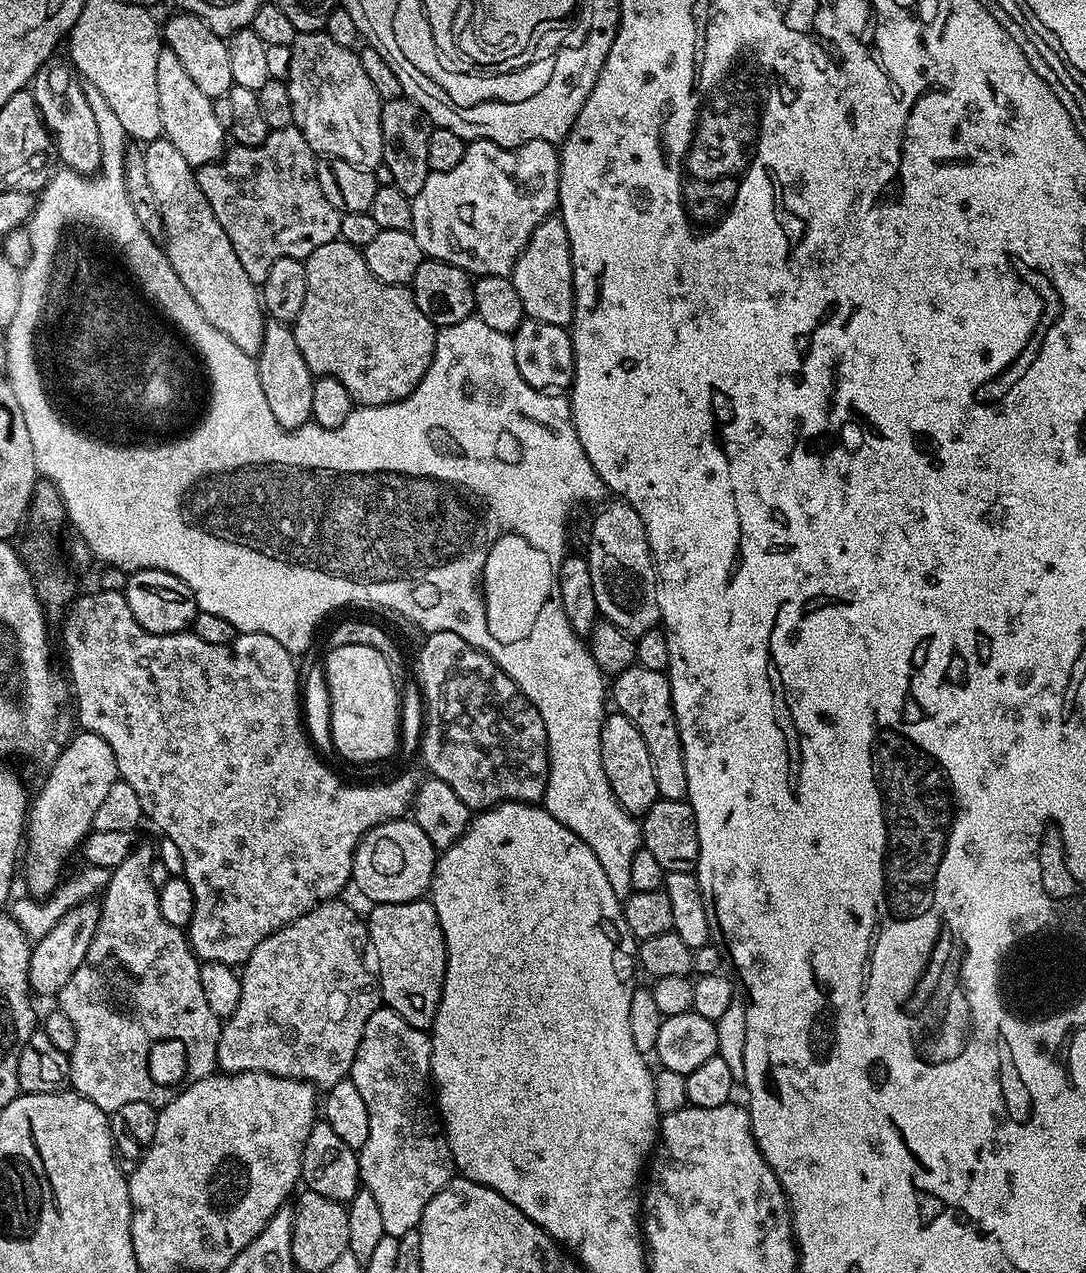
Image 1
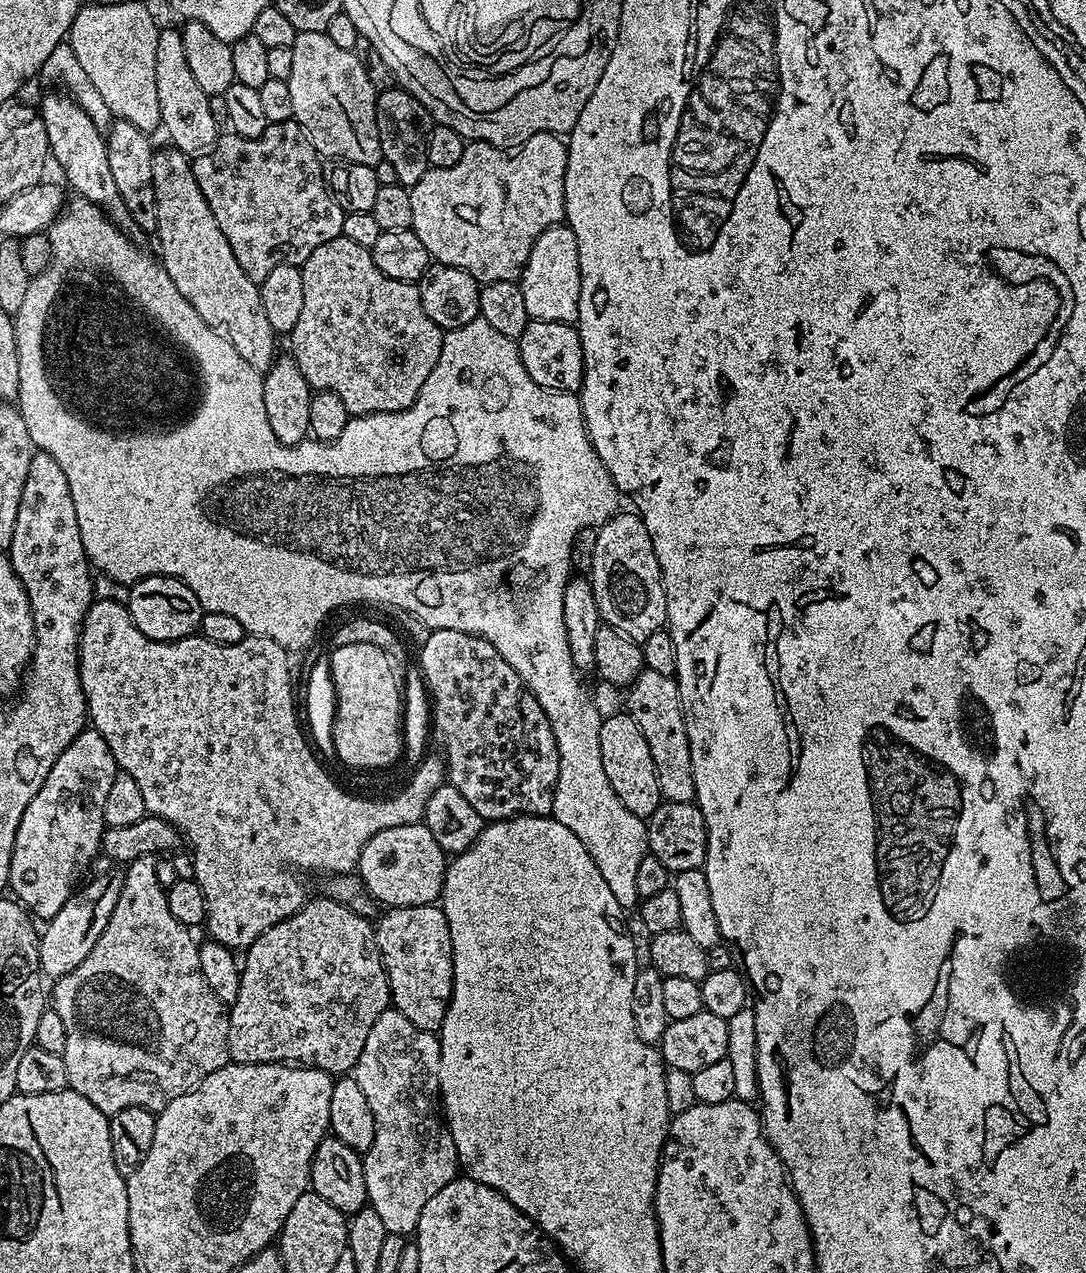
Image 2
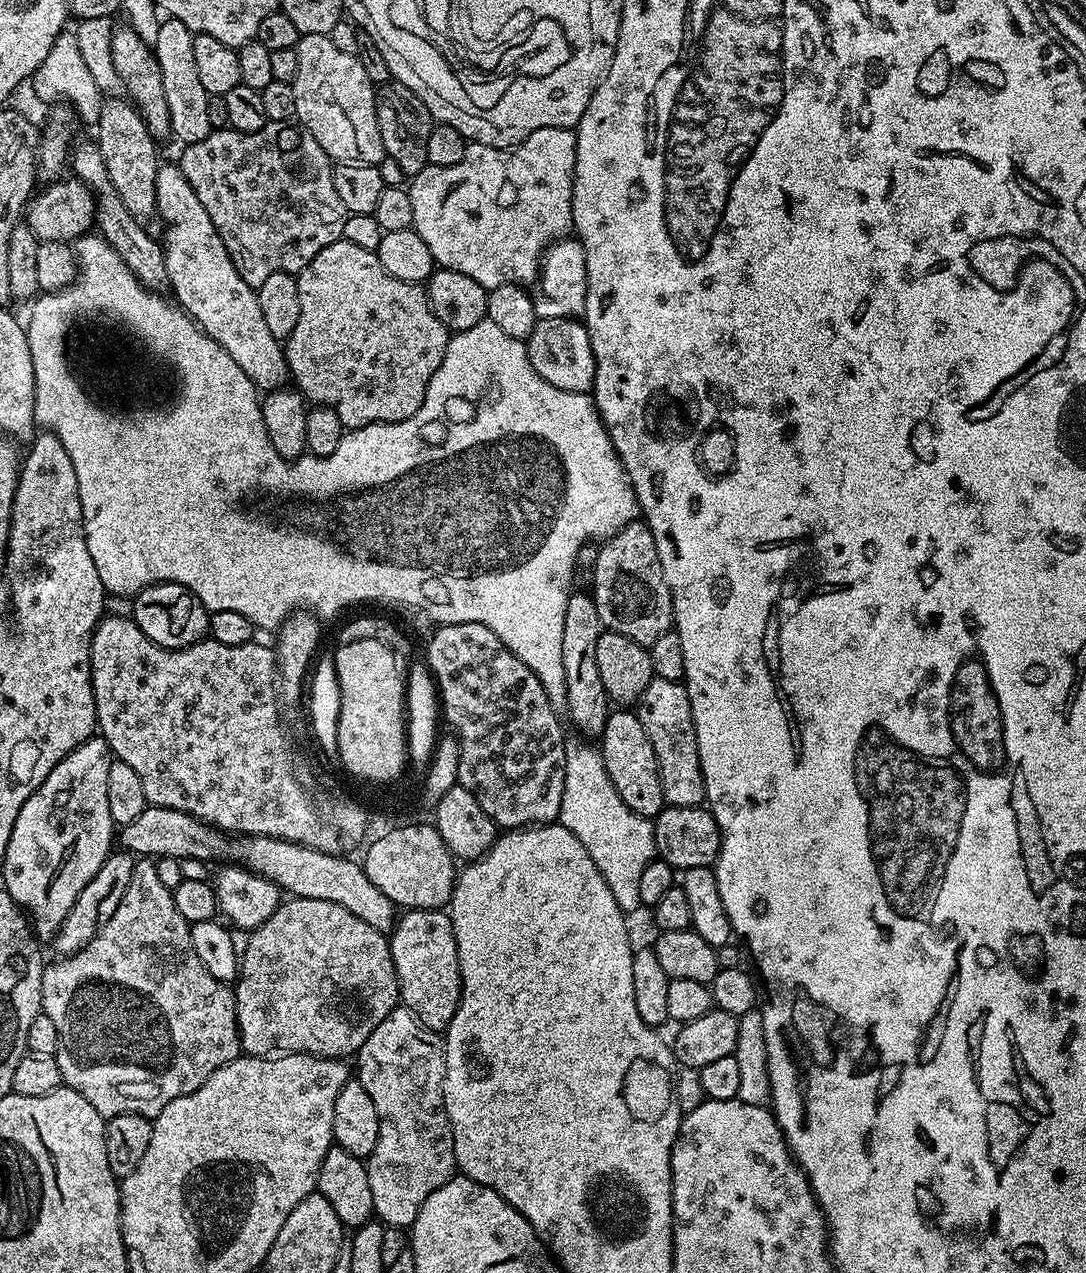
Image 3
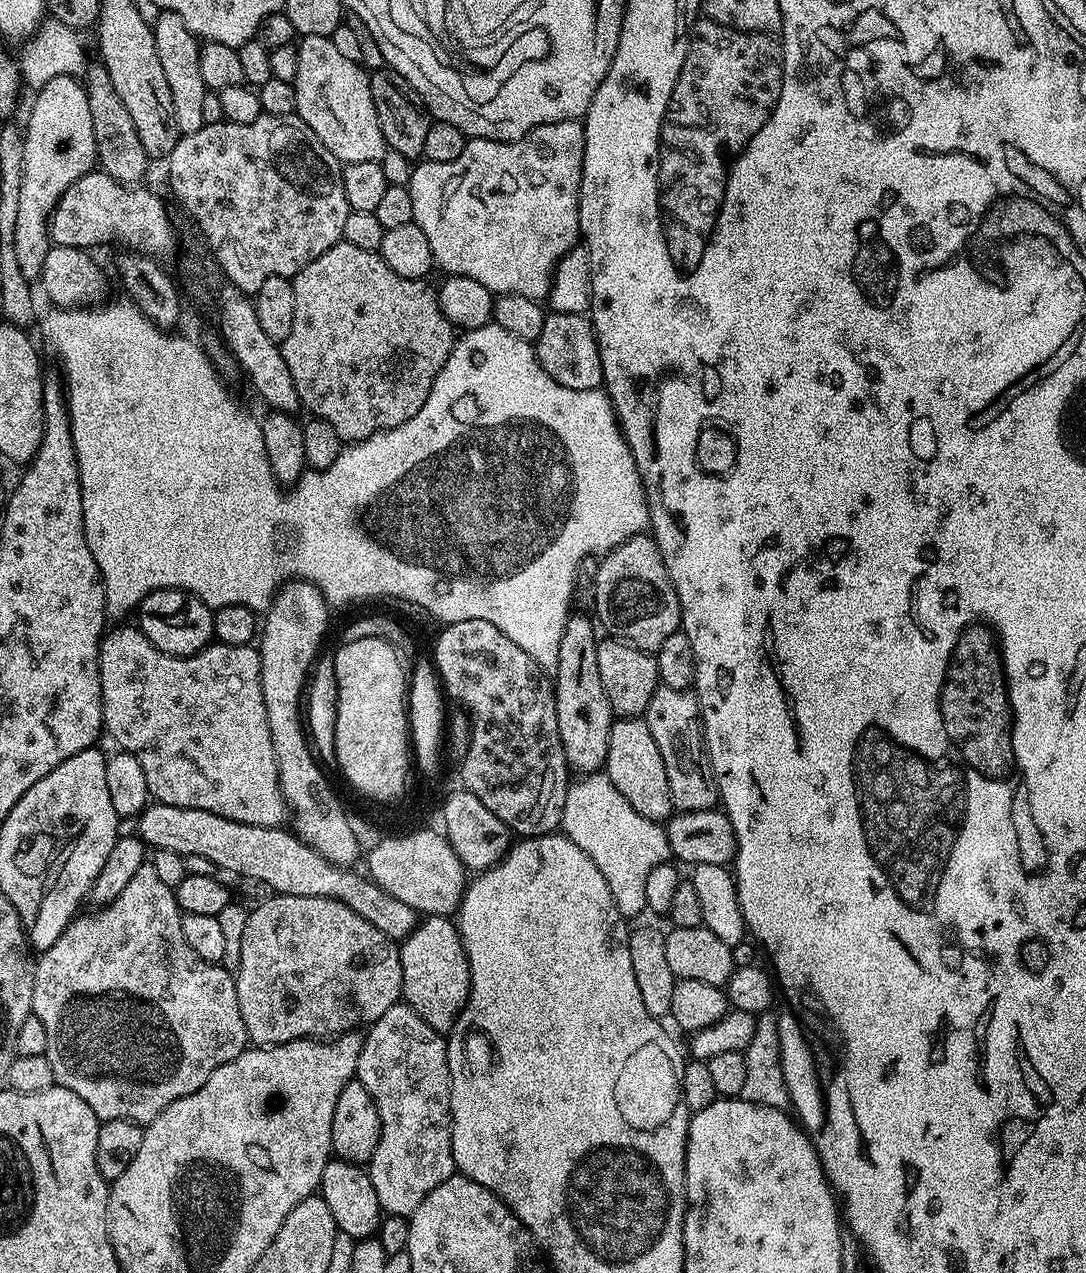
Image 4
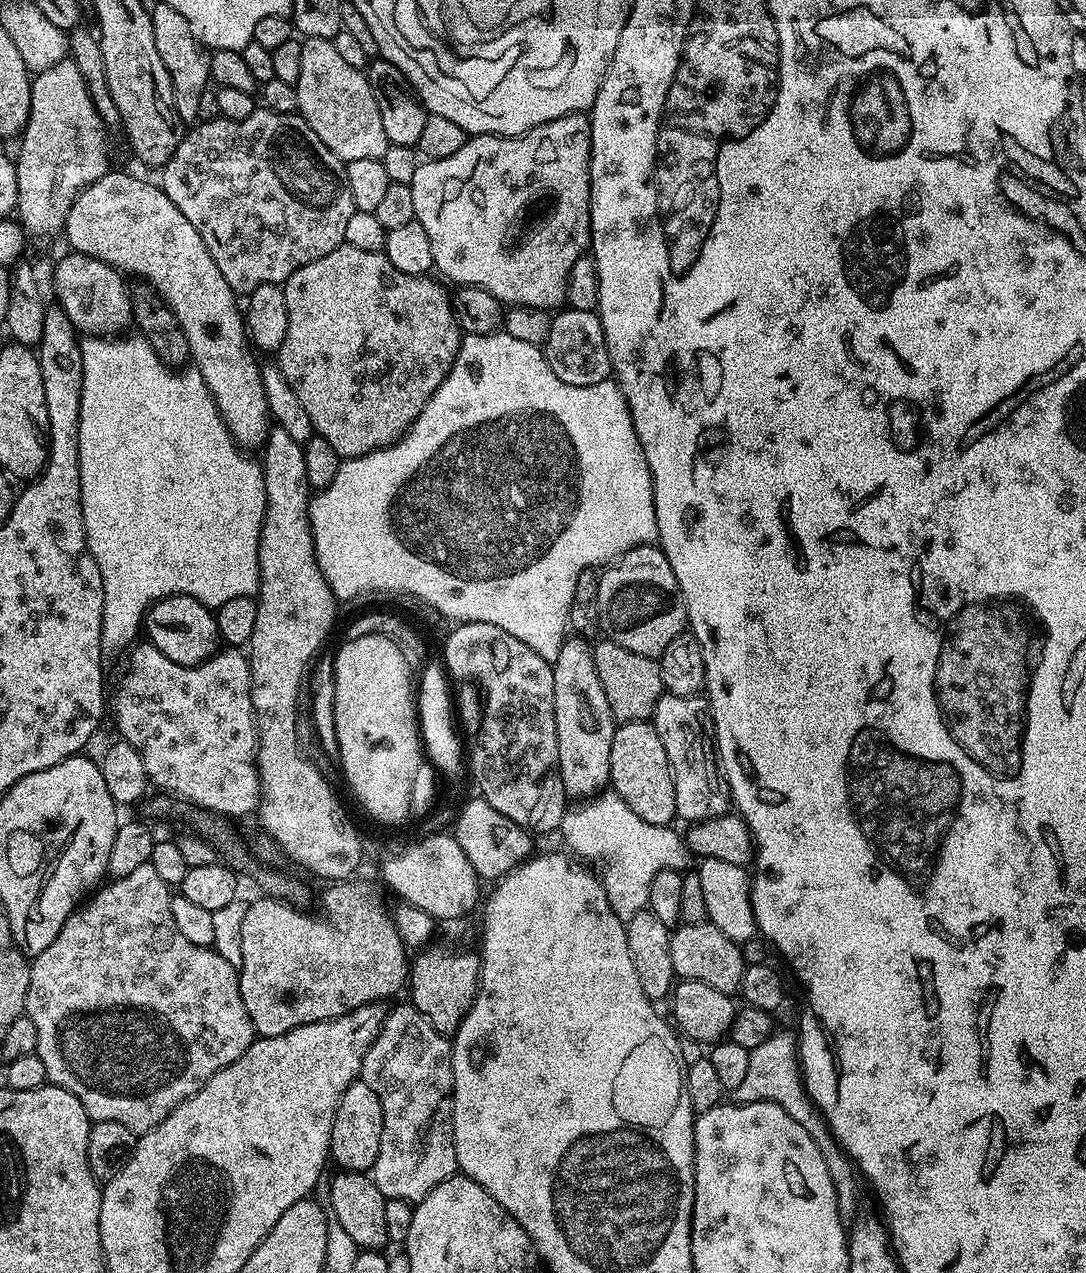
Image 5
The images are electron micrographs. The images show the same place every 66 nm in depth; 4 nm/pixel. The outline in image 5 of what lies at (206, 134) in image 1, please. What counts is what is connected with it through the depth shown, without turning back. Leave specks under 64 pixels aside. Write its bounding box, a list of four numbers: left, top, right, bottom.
[151,3,210,122]

